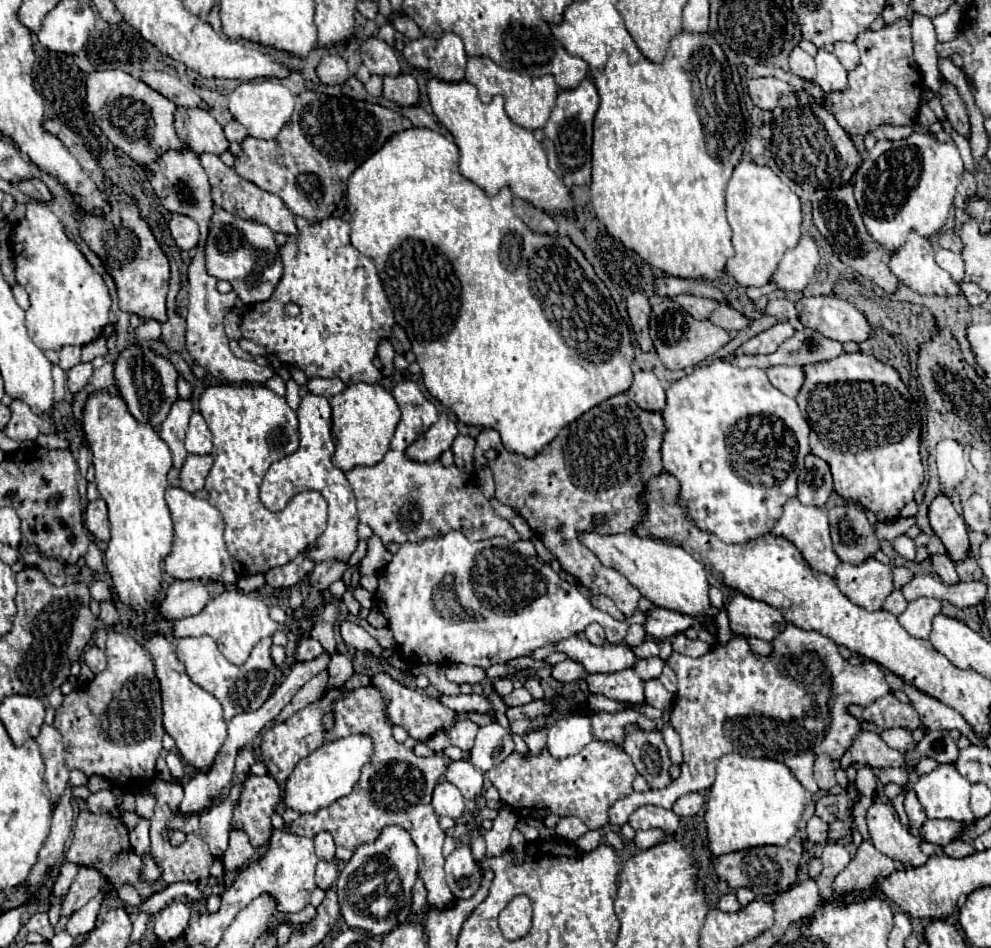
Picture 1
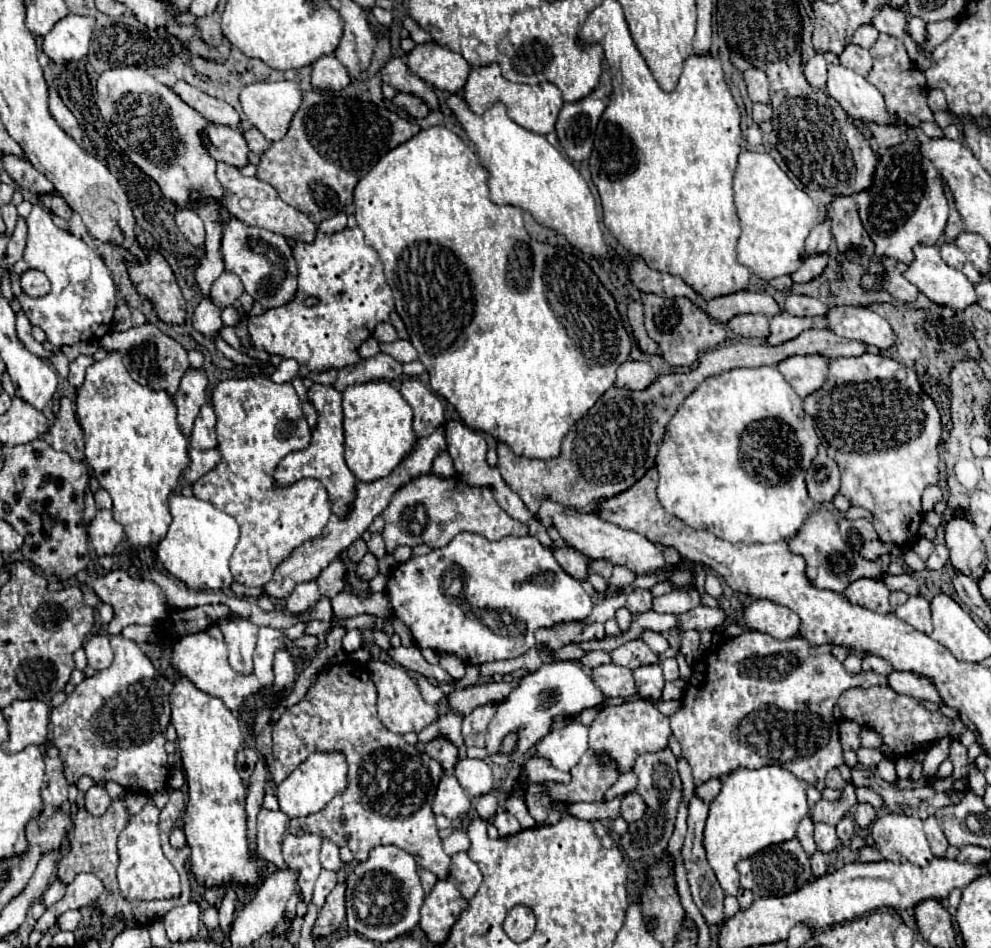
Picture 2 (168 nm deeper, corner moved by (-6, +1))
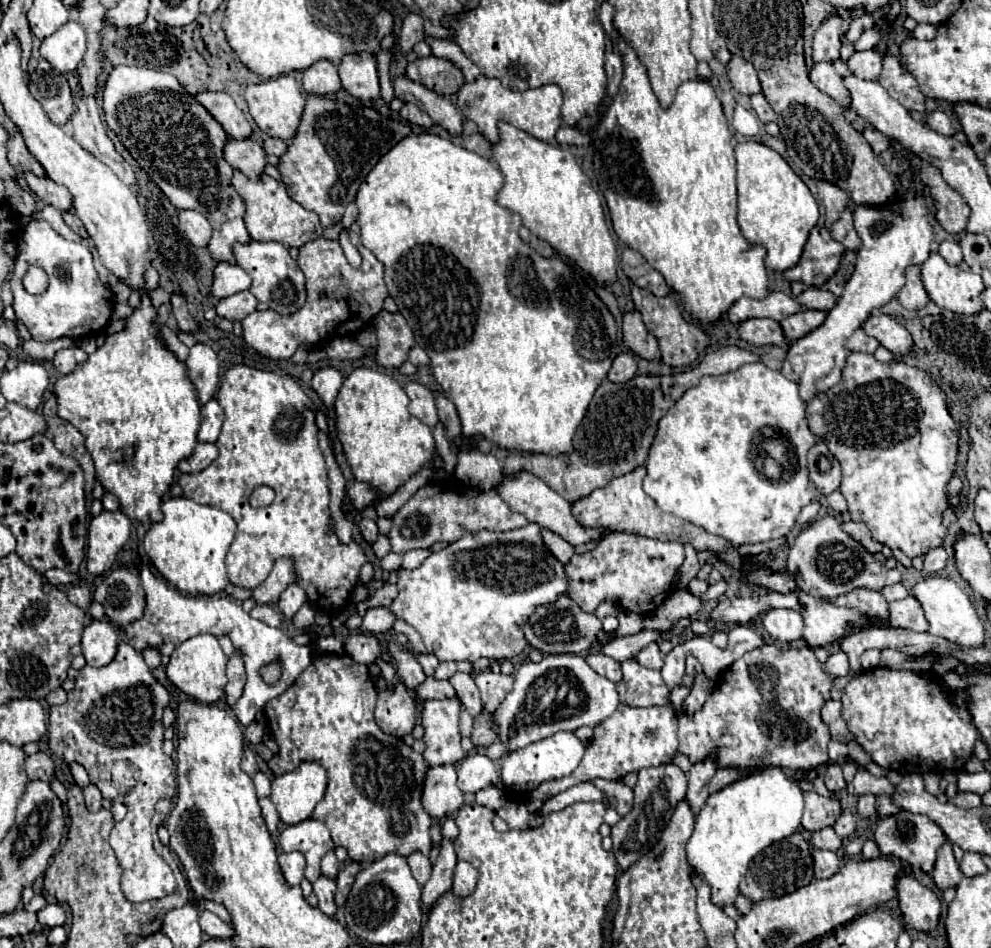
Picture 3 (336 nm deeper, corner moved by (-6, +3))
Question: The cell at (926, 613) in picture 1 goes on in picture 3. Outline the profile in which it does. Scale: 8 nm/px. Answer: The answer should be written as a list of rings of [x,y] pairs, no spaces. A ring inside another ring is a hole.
[[[908,596],[898,602],[890,602],[890,618],[888,624],[892,628],[908,628],[912,632],[928,632],[928,622],[924,618],[922,606],[914,596]]]

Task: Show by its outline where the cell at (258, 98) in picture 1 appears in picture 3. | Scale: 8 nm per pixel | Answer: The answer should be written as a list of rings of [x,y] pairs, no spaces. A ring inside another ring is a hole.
[[[278,76],[268,82],[250,84],[244,96],[248,102],[250,114],[260,130],[264,130],[272,138],[282,138],[282,140],[292,140],[296,136],[296,130],[306,106],[306,98],[302,96],[298,82],[292,76]]]

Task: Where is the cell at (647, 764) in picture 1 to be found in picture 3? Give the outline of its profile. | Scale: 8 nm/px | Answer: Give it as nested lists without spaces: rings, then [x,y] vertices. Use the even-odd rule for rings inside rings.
[[[660,764],[658,768],[642,768],[638,772],[638,784],[634,788],[634,806],[632,812],[626,814],[618,824],[612,826],[612,852],[622,870],[626,870],[634,860],[638,860],[642,854],[646,854],[662,834],[662,828],[666,828],[678,800],[686,794],[686,774],[674,766],[674,764]]]

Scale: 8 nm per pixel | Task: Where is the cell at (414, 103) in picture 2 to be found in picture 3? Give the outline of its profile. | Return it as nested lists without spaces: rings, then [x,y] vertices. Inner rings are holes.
[[[404,104],[402,110],[400,110],[400,116],[404,120],[408,120],[410,124],[416,124],[416,126],[422,126],[422,128],[432,128],[434,126],[432,118],[424,110],[420,110],[416,104]]]

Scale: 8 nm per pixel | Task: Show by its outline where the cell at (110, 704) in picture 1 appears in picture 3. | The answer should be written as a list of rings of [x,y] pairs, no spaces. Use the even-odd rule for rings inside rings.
[[[120,642],[116,658],[104,666],[104,668],[92,668],[84,666],[78,672],[76,686],[68,694],[68,700],[60,706],[50,706],[48,714],[48,746],[50,752],[62,758],[64,762],[78,762],[86,768],[90,782],[96,784],[102,792],[102,798],[108,798],[112,802],[122,802],[128,806],[128,814],[122,822],[118,822],[110,834],[110,846],[116,852],[116,858],[120,860],[124,868],[122,876],[122,892],[130,902],[144,902],[154,898],[164,898],[176,890],[176,880],[170,870],[170,866],[154,852],[152,848],[152,834],[150,834],[150,820],[154,814],[154,804],[160,798],[172,798],[176,794],[176,774],[174,774],[174,762],[170,756],[162,752],[164,742],[164,724],[162,724],[162,710],[168,706],[168,690],[152,676],[148,670],[142,654],[138,654],[130,644]],[[114,760],[128,760],[136,770],[136,786],[130,794],[122,796],[116,788],[110,784],[110,766]]]

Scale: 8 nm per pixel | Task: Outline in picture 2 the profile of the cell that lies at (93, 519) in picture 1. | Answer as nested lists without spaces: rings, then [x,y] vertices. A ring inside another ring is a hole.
[[[98,510],[98,514],[94,516],[94,520],[92,520],[90,528],[88,528],[88,534],[90,534],[92,546],[94,546],[98,556],[112,554],[114,548],[124,538],[122,526],[118,522],[114,522],[110,510]]]

